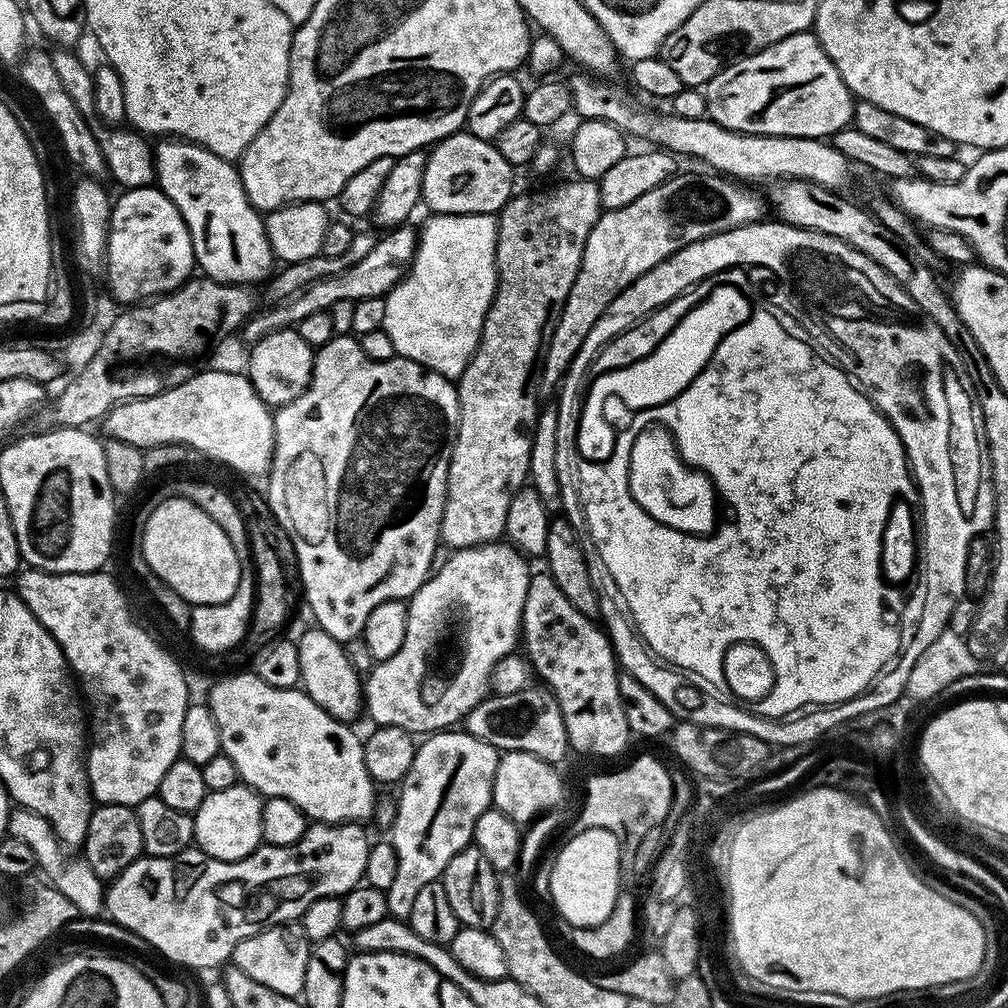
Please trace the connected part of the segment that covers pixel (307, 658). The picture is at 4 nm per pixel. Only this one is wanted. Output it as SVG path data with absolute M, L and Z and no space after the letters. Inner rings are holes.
M312 628L297 640L299 650L299 670L301 685L308 696L324 707L336 720L351 723L363 709L363 685L361 675L349 662L347 649L339 640L335 640L322 631Z

